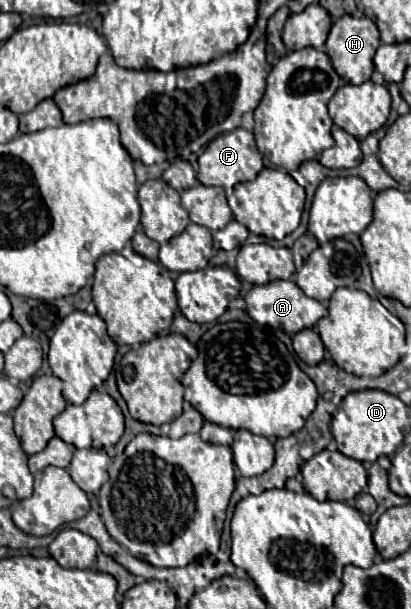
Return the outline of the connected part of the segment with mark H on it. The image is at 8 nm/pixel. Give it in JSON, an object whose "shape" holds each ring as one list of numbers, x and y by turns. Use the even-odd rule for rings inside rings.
{"shape":[[341,16,329,32,329,38,325,42,325,50,327,56,333,62,335,72,347,80,349,84,363,84,365,80,371,78,373,74,373,56,375,50,379,48,381,40,379,40,379,30,373,24,373,20,369,20,367,16,363,18,353,18,353,16]]}

